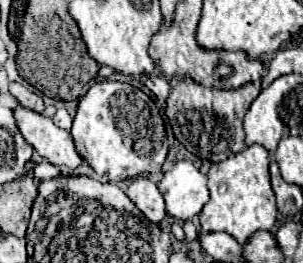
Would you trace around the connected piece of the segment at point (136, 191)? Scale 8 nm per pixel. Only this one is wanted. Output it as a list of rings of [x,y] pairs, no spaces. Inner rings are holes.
[[[137,177],[127,189],[127,197],[137,205],[137,209],[153,223],[159,223],[165,217],[165,201],[157,185],[147,177]]]

